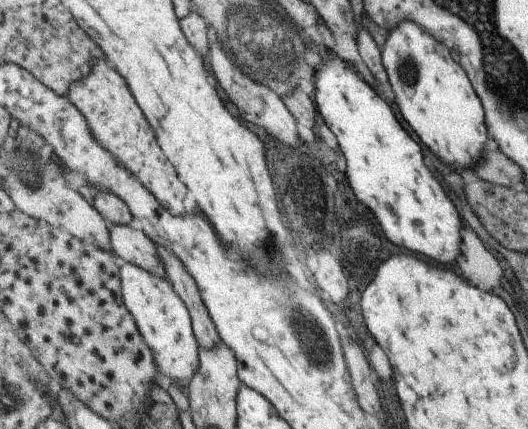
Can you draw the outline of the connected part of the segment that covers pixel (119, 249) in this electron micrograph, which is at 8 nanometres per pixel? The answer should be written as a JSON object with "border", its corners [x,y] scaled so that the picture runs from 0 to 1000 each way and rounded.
{"border":[[[208,524],[208,531],[212,578],[231,613],[256,615],[311,653],[320,653],[314,620],[299,592],[299,571],[271,534],[256,536],[244,524]]]}

